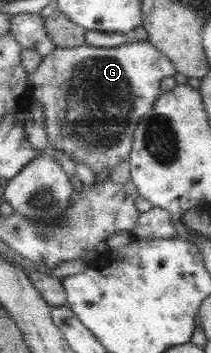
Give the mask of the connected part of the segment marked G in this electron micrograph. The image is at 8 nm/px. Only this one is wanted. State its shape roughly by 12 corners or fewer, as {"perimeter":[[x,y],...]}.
{"perimeter":[[153,43],[61,47],[28,75],[50,149],[130,164],[174,62]]}

